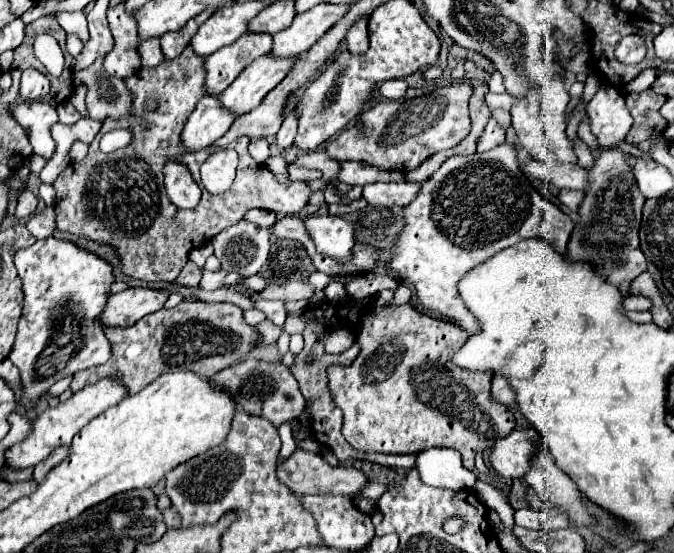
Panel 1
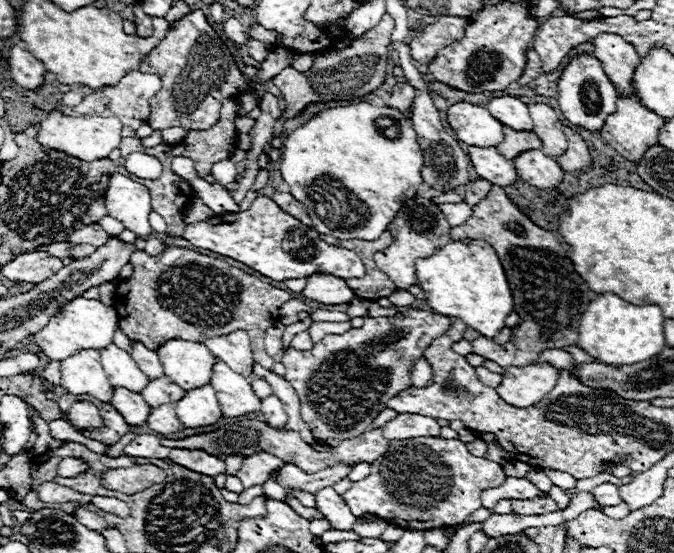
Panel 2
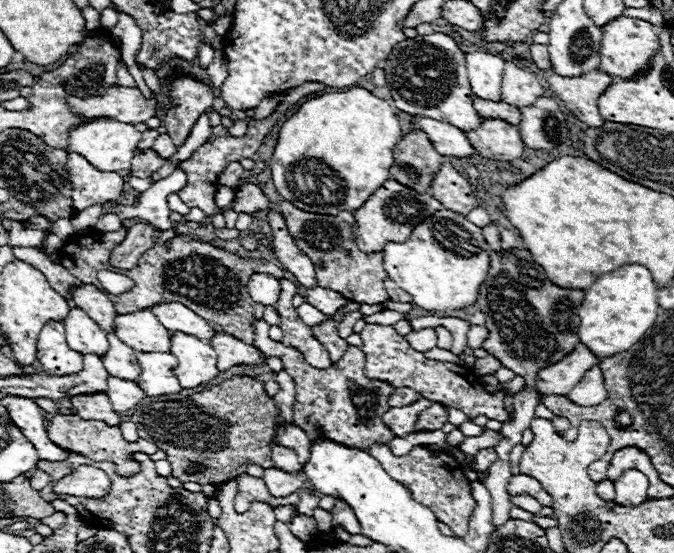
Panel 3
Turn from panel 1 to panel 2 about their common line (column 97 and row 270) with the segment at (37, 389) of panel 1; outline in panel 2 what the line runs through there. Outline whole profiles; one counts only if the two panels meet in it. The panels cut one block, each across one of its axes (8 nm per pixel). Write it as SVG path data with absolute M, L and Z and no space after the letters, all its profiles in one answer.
M258 196L250 210L220 214L210 218L210 222L188 224L184 238L198 248L234 258L276 282L290 278L310 278L310 274L334 274L342 280L362 278L366 274L366 268L356 252L326 244L314 228L306 228L298 218L286 214L268 196Z

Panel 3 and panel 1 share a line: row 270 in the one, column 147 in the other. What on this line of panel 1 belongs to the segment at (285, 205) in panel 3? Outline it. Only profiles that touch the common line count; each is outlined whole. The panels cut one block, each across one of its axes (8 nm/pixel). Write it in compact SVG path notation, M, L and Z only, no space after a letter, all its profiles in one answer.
M182 300L176 308L162 308L148 314L144 320L136 322L136 326L124 330L112 328L104 334L112 346L110 360L102 366L76 372L70 386L72 392L110 376L118 378L126 386L128 394L140 392L166 372L188 370L198 376L212 376L222 368L244 360L250 354L250 346L258 340L258 332L244 322L242 308L224 302L204 304L194 300Z

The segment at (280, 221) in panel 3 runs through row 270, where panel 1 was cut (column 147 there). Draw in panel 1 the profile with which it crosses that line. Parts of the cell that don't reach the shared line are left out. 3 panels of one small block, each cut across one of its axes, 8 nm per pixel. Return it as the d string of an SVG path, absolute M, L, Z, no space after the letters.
M126 288L108 298L106 308L100 316L100 324L104 328L128 328L134 326L140 318L160 310L168 298L166 290L152 288Z

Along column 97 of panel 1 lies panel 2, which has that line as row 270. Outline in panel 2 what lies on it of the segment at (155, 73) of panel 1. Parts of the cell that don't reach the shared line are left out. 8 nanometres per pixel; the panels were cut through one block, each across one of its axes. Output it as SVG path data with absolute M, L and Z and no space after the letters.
M168 246L160 256L150 258L136 250L132 256L136 274L126 280L126 292L116 292L114 308L120 318L138 322L138 342L148 350L158 350L160 344L178 338L202 342L210 334L230 334L230 330L246 330L252 338L254 360L272 370L274 360L264 350L264 334L278 322L278 310L290 300L286 290L260 282L258 278L226 264L224 260L198 254L188 248Z

